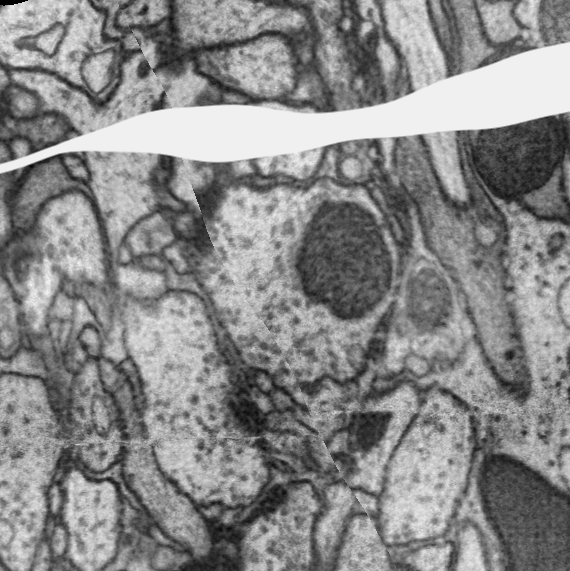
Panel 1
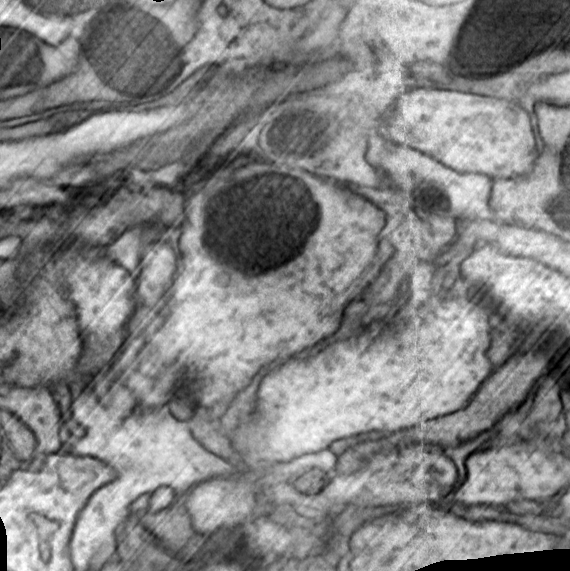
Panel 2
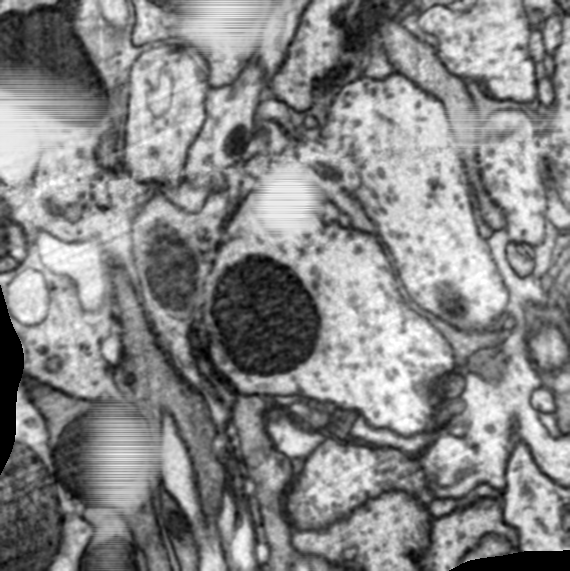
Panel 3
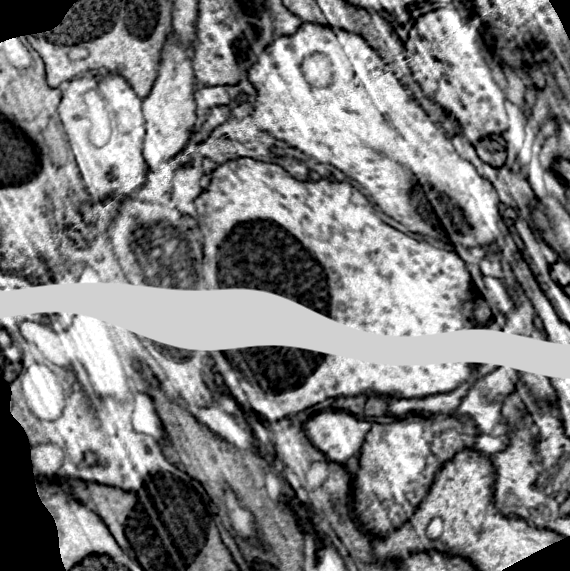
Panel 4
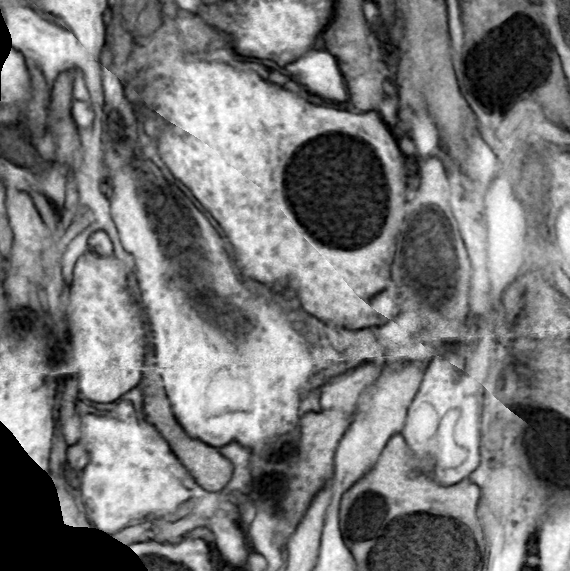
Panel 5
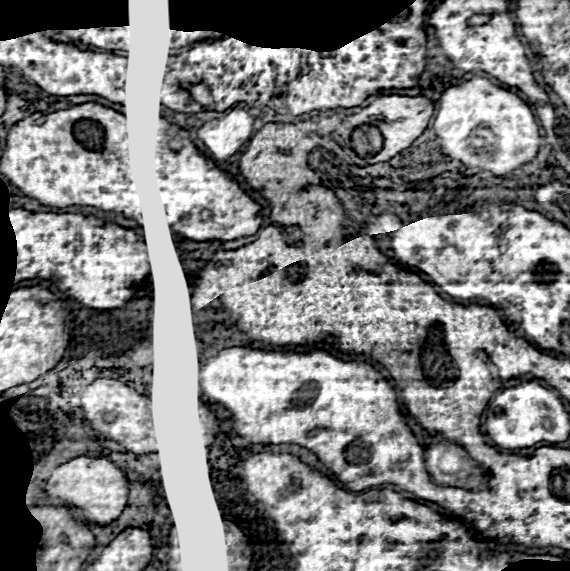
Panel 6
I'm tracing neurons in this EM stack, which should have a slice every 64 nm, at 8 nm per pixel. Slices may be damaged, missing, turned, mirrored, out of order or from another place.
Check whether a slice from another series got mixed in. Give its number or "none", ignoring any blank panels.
6

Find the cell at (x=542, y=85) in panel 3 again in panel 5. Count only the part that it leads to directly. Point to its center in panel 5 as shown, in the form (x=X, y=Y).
(x=69, y=398)

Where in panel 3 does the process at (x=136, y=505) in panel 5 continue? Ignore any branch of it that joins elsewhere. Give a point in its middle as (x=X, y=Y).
(x=497, y=28)

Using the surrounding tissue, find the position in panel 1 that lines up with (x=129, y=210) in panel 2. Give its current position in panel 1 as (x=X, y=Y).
(x=352, y=99)

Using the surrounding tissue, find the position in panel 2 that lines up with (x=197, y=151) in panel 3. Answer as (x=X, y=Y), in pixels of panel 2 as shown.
(x=426, y=161)

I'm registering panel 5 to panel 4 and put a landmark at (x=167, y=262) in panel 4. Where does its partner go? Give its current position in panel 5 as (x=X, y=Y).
(x=428, y=249)

